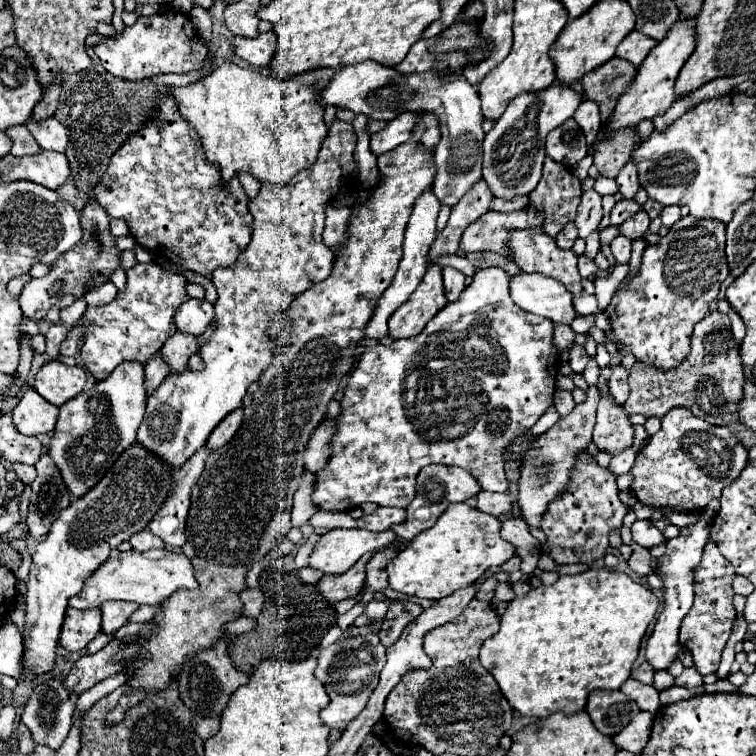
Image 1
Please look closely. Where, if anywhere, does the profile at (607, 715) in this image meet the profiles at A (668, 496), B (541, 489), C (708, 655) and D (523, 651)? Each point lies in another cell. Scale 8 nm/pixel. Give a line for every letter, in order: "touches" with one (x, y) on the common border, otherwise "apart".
A: apart
B: apart
C: apart
D: touches (597, 689)

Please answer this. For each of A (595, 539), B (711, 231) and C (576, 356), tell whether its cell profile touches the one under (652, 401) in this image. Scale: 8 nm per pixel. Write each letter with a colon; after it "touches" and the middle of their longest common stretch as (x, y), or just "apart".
A: apart
B: touches (678, 364)
C: apart

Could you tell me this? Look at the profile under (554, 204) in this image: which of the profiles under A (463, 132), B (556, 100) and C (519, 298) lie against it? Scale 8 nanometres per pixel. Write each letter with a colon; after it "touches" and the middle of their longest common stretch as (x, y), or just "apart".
A: apart
B: touches (540, 176)
C: apart

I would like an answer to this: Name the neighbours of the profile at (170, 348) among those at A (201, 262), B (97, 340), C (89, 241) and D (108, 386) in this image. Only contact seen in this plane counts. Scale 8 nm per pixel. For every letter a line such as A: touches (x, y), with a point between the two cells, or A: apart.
A: apart
B: touches (166, 339)
C: apart
D: apart

